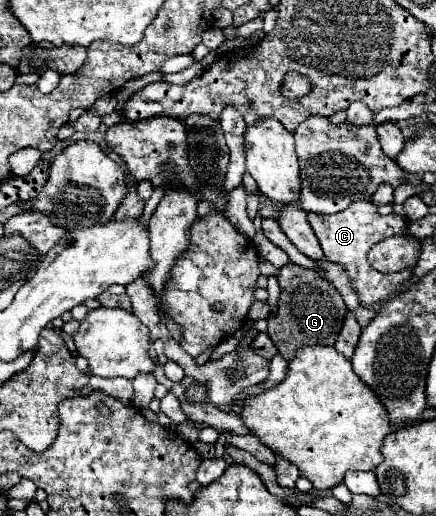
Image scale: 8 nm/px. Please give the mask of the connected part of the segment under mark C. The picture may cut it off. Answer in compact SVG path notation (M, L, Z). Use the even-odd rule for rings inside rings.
M367 200L367 202L353 202L347 210L339 212L339 214L331 214L331 216L309 214L309 224L311 224L311 228L313 228L321 248L325 252L325 260L345 266L345 270L347 270L347 274L359 294L361 304L373 306L373 304L385 302L393 296L393 292L395 294L401 292L405 282L411 280L411 276L413 276L411 268L401 270L399 274L381 274L375 268L371 268L371 264L367 264L367 252L371 250L371 246L375 242L381 242L383 238L389 238L395 234L403 234L405 226L407 226L405 218L401 218L397 214L381 216L377 212L377 206Z

